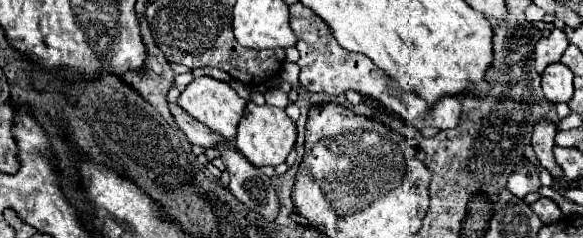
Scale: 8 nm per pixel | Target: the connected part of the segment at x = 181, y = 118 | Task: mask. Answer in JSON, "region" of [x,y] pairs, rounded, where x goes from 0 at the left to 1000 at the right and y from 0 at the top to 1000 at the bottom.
{"region":[[[288,433],[288,450],[292,450],[292,475],[295,475],[302,525],[316,550],[316,567],[326,601],[343,609],[343,618],[367,618],[370,601],[377,601],[384,584],[381,567],[360,550],[353,525],[340,517],[333,492],[319,483],[319,466],[312,466],[312,450],[305,450],[302,433]]]}

